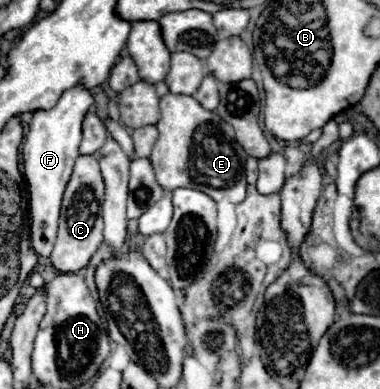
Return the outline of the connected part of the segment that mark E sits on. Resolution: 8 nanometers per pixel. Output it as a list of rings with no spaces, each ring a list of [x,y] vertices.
[[[167,94],[161,98],[159,140],[149,156],[155,178],[165,192],[175,188],[197,188],[213,200],[227,198],[233,204],[245,200],[245,150],[237,144],[235,132],[219,114],[207,112],[195,98]]]

